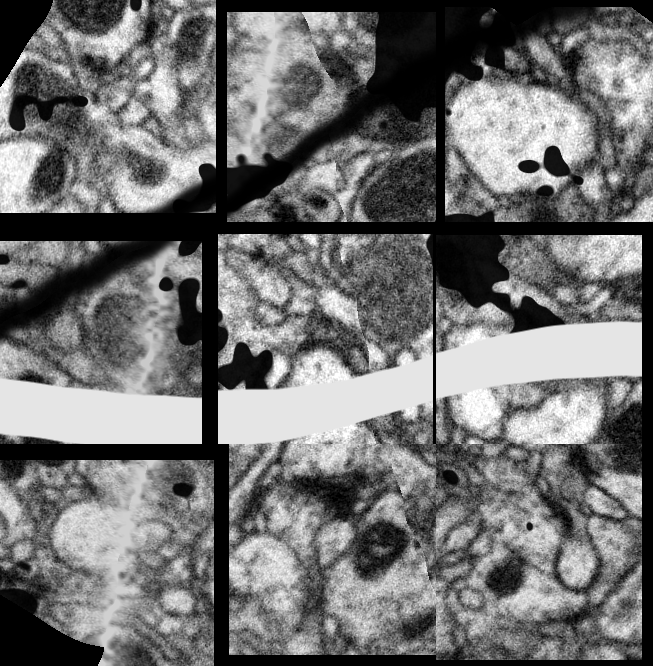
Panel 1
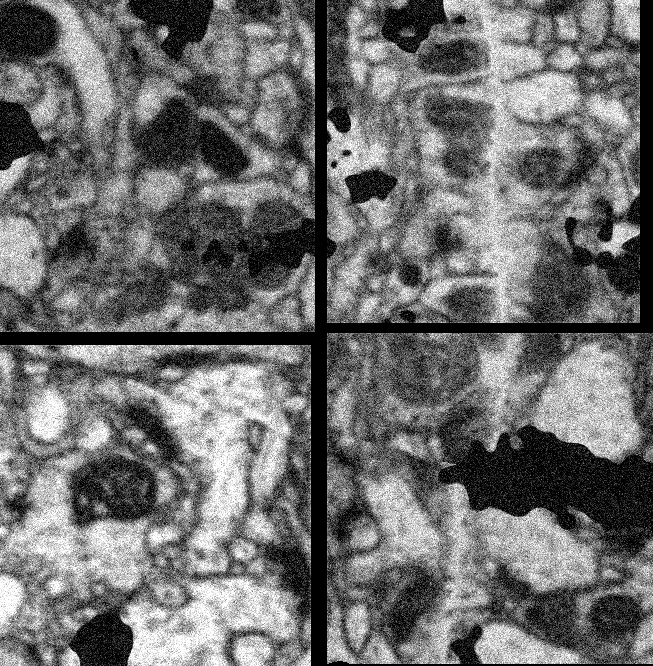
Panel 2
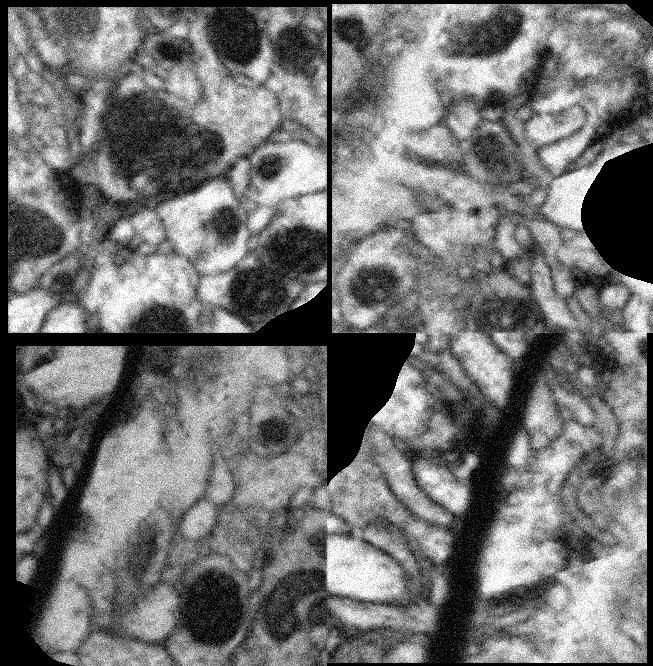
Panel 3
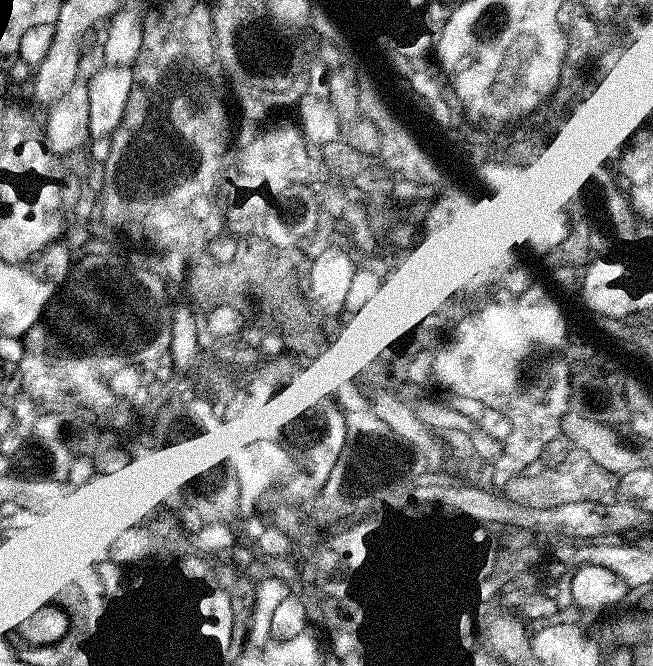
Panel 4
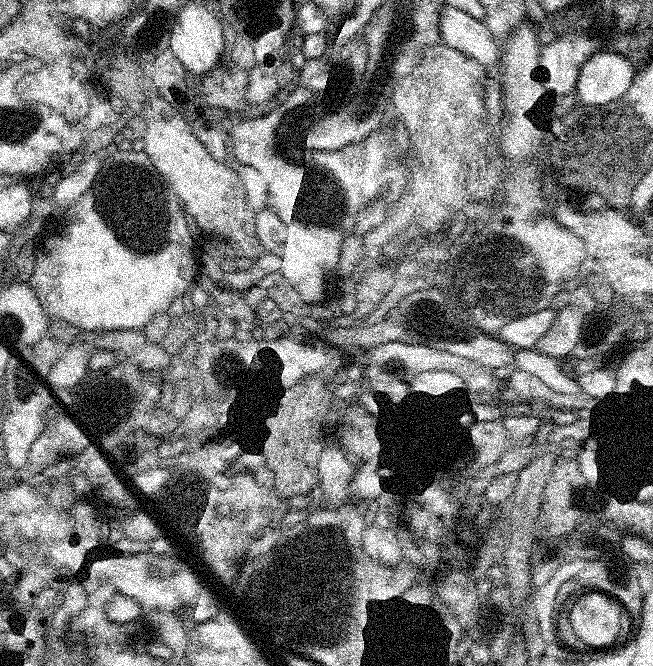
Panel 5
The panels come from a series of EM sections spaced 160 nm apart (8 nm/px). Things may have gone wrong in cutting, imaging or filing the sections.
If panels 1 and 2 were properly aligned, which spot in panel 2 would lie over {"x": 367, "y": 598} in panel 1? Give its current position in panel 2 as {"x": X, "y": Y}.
{"x": 63, "y": 510}

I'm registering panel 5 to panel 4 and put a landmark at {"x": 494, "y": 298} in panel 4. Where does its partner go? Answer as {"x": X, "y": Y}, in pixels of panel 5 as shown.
{"x": 239, "y": 192}

